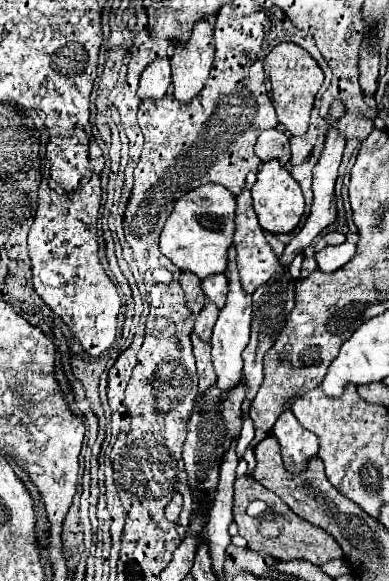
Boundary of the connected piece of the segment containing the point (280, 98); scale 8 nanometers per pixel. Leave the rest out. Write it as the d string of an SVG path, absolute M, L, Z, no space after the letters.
M278 43L264 59L264 71L270 81L270 93L272 103L278 115L278 121L290 131L290 135L302 137L308 129L310 111L314 97L324 81L324 73L318 67L318 63L310 57L310 53L296 43Z

